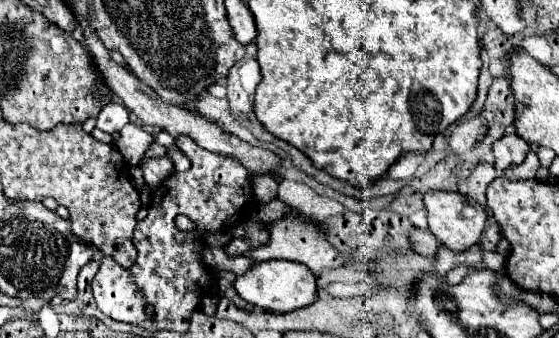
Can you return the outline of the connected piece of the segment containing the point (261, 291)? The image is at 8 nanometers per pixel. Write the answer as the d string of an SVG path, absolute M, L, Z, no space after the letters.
M264 261L264 263L256 263L252 265L244 275L240 275L234 283L236 293L264 309L270 313L290 313L294 309L300 307L308 307L314 303L314 293L316 293L316 279L310 273L310 269L302 263L294 263L294 261Z

